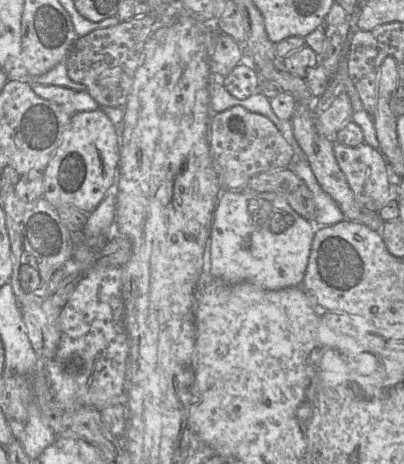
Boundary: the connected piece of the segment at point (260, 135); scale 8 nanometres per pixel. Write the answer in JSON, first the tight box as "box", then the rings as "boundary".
{"box":[210,106,294,192],"boundary":[[[234,106],[214,113],[210,123],[212,157],[221,166],[218,174],[226,189],[244,192],[249,180],[260,173],[287,168],[294,161],[294,150],[277,127],[265,116]]]}

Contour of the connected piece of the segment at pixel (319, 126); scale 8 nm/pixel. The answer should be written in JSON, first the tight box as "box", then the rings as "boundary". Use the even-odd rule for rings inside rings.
{"box":[316,92,352,138],"boundary":[[[341,92],[325,110],[317,115],[316,131],[323,137],[333,138],[350,120],[352,120],[351,101],[345,92]]]}

